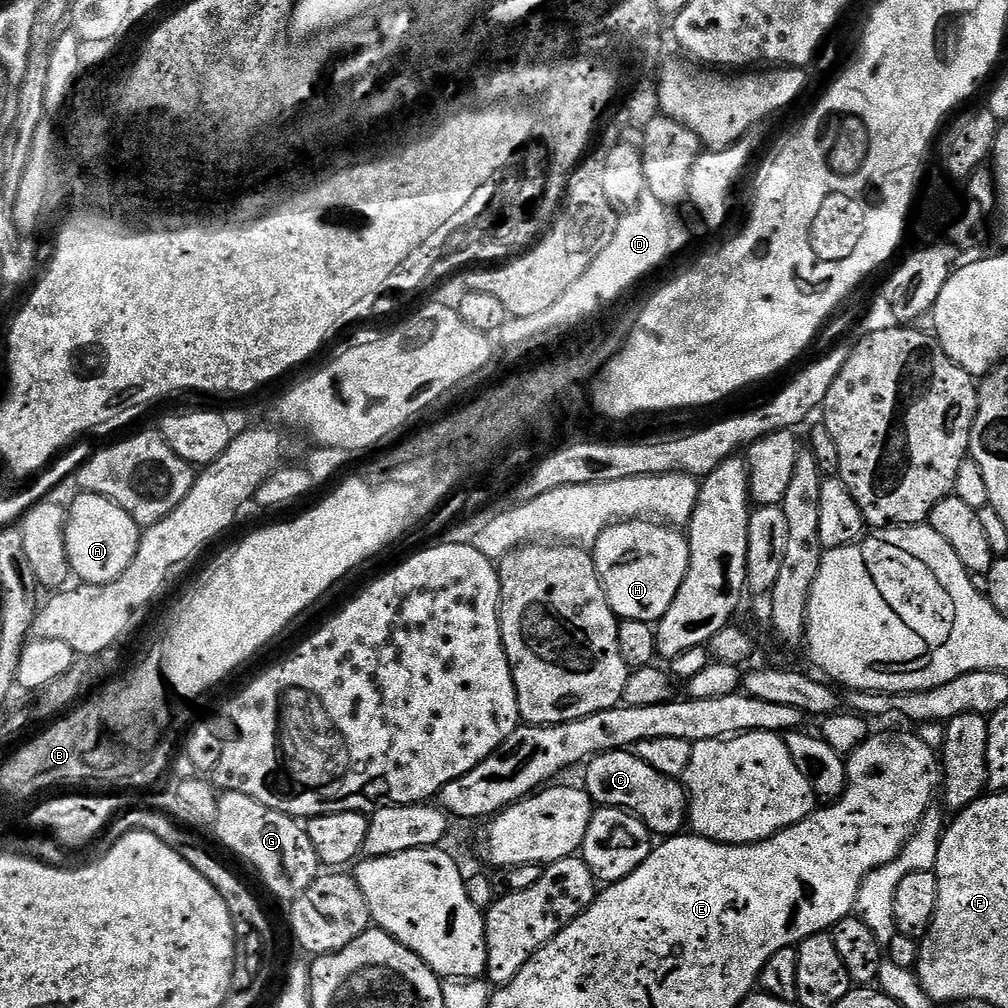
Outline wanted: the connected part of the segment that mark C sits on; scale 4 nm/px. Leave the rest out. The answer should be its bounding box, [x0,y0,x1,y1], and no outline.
[582,751,688,838]

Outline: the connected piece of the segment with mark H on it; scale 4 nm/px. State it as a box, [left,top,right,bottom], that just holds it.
[590,520,688,625]

